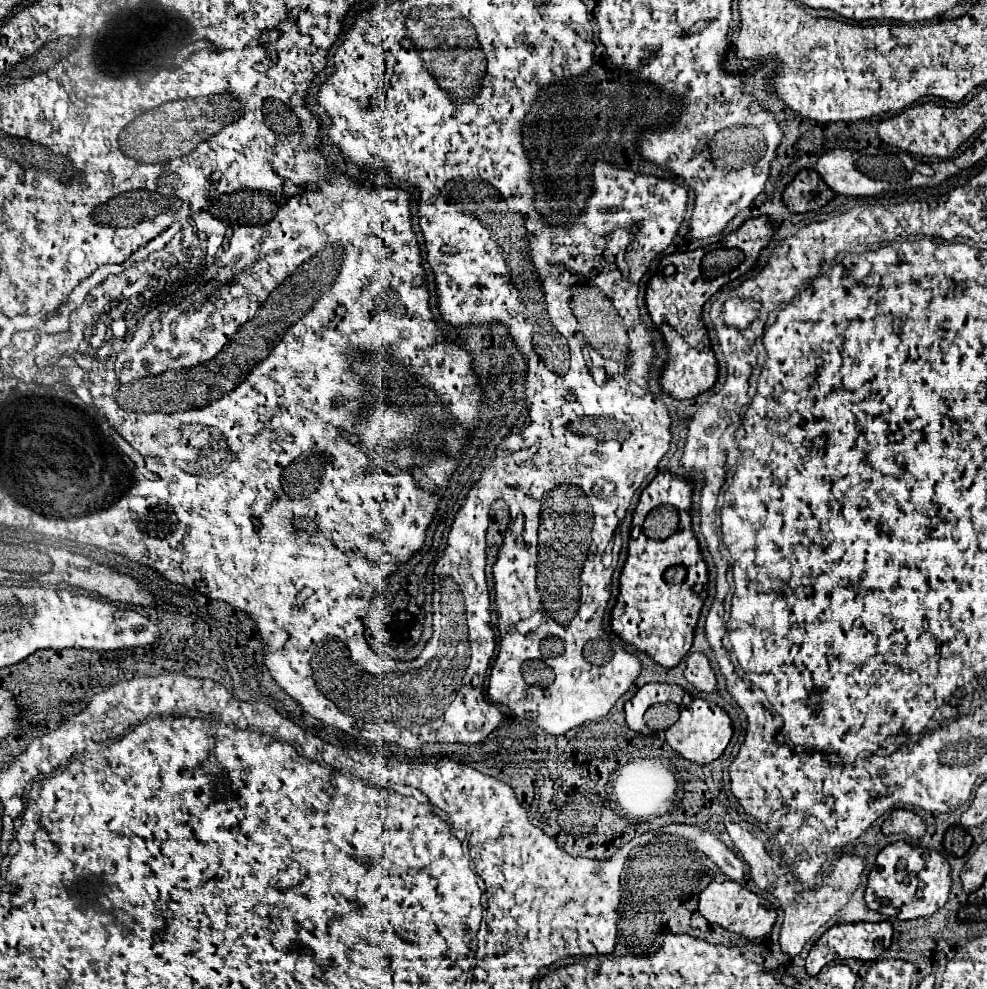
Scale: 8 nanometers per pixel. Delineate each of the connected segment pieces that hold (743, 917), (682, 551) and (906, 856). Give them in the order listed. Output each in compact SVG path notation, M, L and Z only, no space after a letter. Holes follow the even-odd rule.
M714 881L700 893L700 905L698 911L702 917L706 917L710 923L716 923L728 931L734 931L738 935L744 935L748 939L764 937L772 931L772 925L776 921L776 911L764 907L764 899L756 893L740 887L736 881Z
M660 473L642 491L640 515L634 515L628 561L622 569L618 603L612 611L612 629L616 635L652 657L662 667L676 667L690 651L694 641L694 627L704 603L702 597L692 591L692 585L708 583L708 569L700 555L688 513L692 505L692 487L692 481L686 477ZM658 503L674 503L674 507L682 511L682 523L678 523L678 531L674 531L670 539L662 541L642 535L642 519L646 519L646 511L650 511L650 507L658 507Z
M896 841L878 853L876 867L868 875L864 899L872 911L882 909L882 915L896 919L918 919L930 917L940 907L944 907L950 895L950 887L950 863L944 855L938 851L908 845L906 841Z

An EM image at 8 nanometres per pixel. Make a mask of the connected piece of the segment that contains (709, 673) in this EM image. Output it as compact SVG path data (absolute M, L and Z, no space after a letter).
M692 653L686 661L686 679L702 693L712 693L716 689L716 675L710 659L704 653Z

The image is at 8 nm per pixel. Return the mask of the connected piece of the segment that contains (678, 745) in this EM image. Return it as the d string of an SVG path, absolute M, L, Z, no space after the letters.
M660 683L658 689L656 689L656 703L666 703L666 701L684 703L686 709L680 713L680 719L670 729L664 731L662 739L668 741L668 745L674 751L678 751L688 761L694 761L698 765L712 763L714 759L718 759L724 753L726 745L730 743L730 737L732 737L732 731L734 731L734 725L732 725L732 719L728 717L728 713L720 705L716 705L712 701L706 701L706 699L700 699L700 697L690 697L678 685Z

